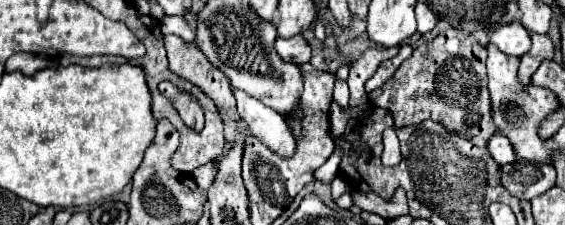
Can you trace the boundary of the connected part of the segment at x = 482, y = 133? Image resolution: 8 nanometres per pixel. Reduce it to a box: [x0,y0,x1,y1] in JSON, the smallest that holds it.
[370,29,496,145]

